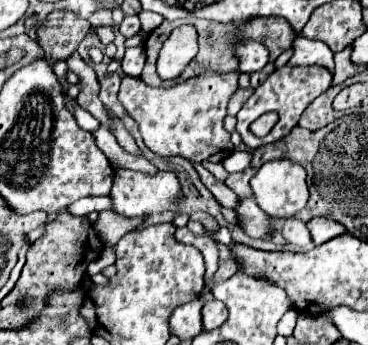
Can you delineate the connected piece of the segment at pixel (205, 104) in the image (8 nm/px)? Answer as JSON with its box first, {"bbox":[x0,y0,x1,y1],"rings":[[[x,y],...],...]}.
{"bbox":[118,68,238,162],"rings":[[[206,68],[194,78],[174,84],[172,88],[152,88],[136,76],[124,76],[118,98],[126,112],[138,122],[144,144],[160,156],[182,156],[194,162],[218,162],[232,154],[234,144],[222,122],[226,104],[238,90],[238,72],[214,72]]]}

